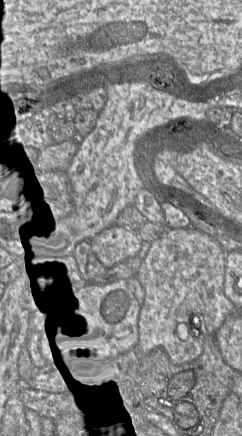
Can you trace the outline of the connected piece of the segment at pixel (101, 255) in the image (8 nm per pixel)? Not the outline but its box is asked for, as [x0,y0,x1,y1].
[88,224,142,268]

